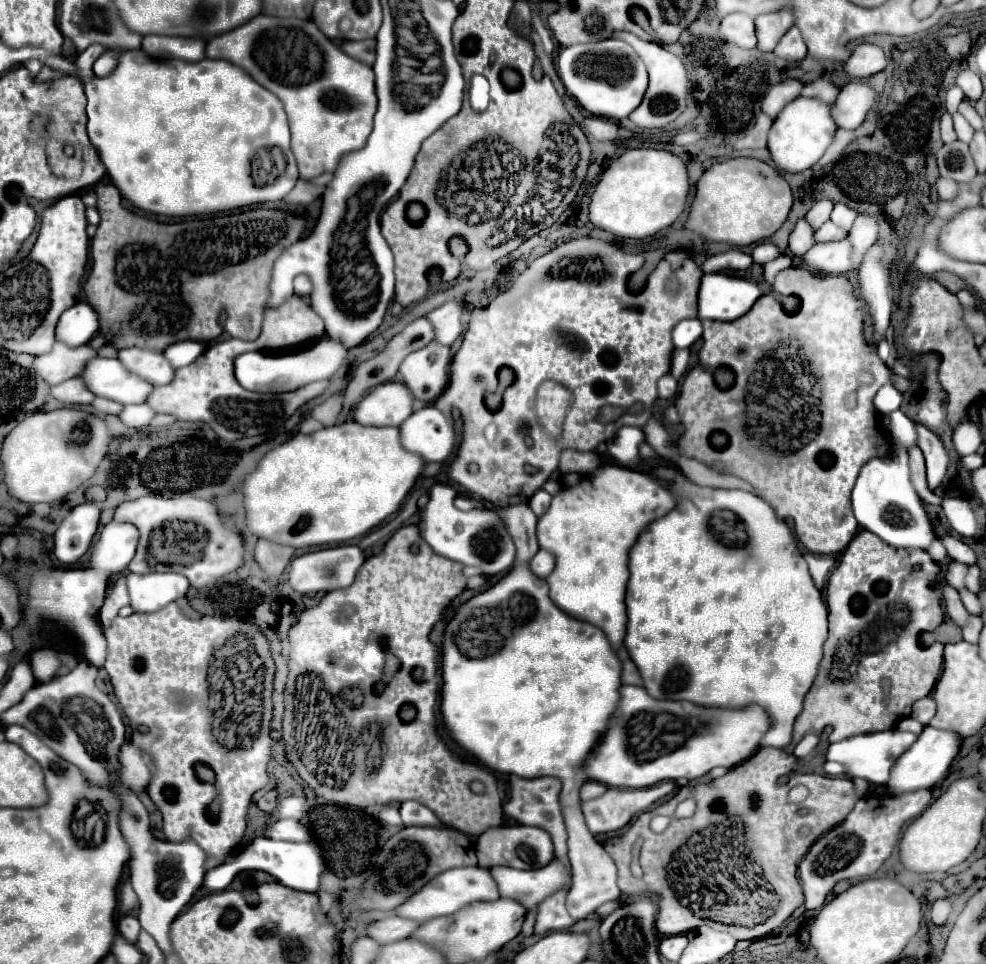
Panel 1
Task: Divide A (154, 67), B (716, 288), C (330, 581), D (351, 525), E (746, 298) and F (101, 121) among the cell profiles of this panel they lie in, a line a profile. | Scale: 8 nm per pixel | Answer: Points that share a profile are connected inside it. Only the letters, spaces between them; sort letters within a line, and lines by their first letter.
A F
B E
C
D

